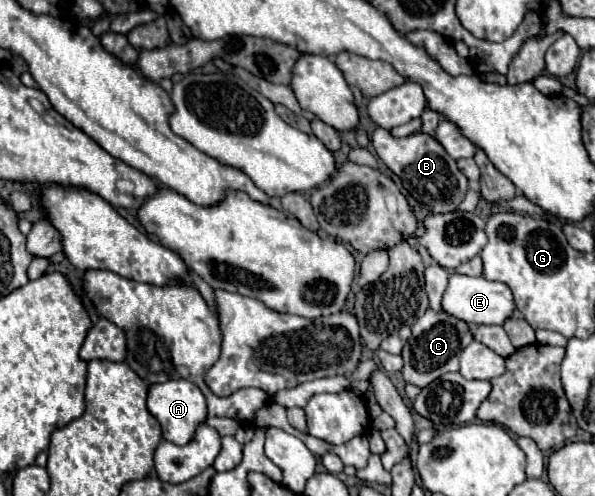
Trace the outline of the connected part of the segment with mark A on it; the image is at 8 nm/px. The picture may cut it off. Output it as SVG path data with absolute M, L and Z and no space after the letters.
M173 379L173 381L151 385L149 395L147 395L147 409L159 421L163 429L163 439L177 445L189 443L195 435L197 425L201 425L207 417L207 403L205 403L203 393L199 391L197 385L185 379Z

